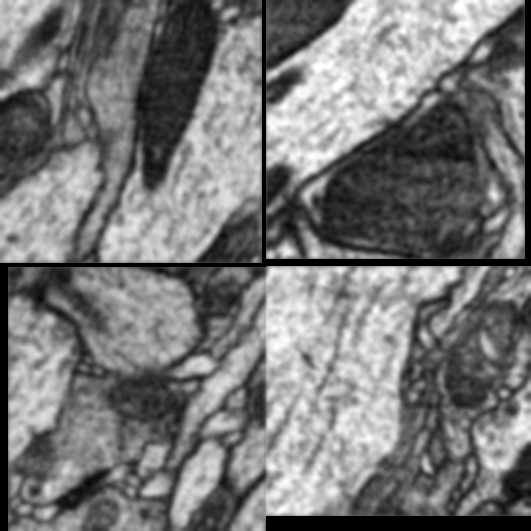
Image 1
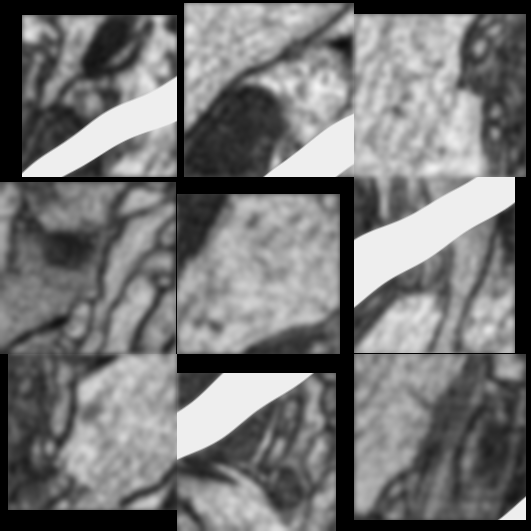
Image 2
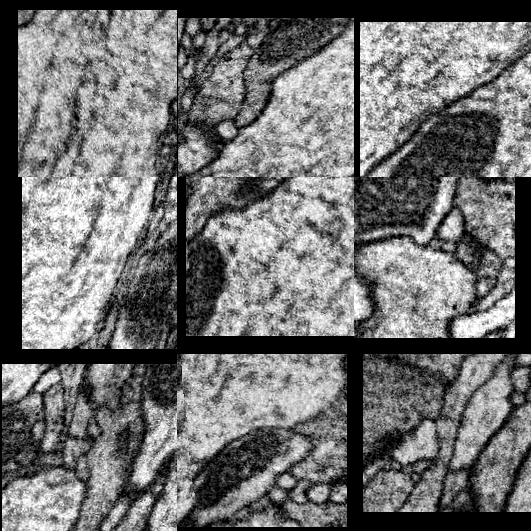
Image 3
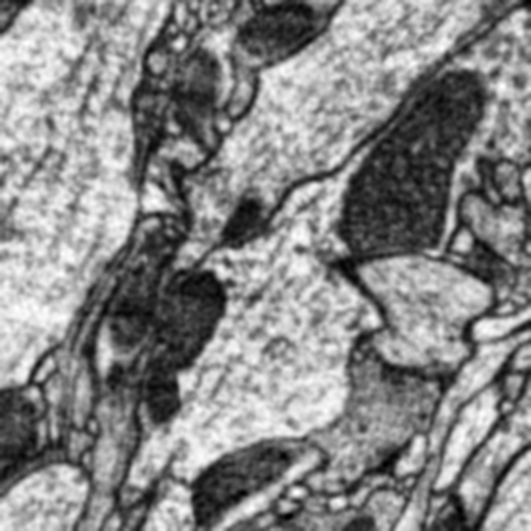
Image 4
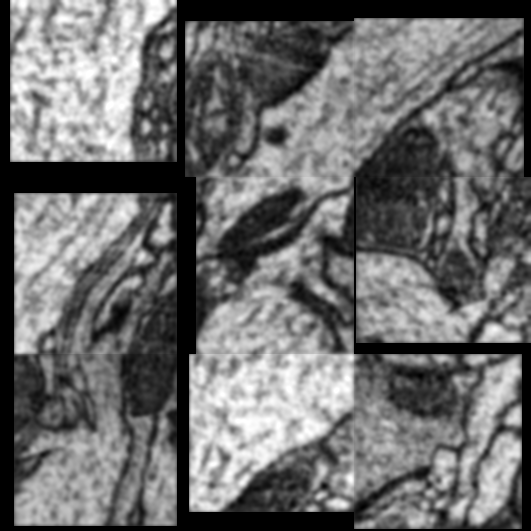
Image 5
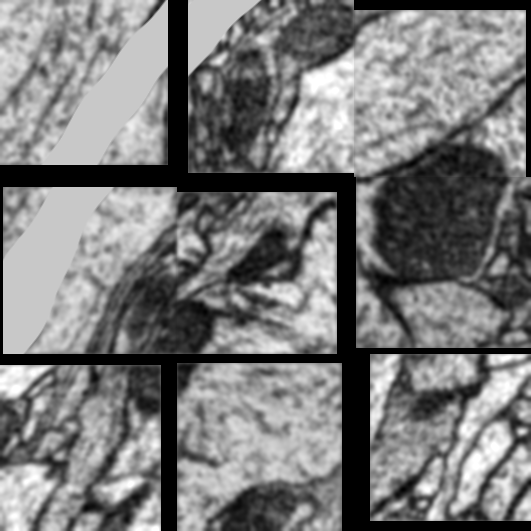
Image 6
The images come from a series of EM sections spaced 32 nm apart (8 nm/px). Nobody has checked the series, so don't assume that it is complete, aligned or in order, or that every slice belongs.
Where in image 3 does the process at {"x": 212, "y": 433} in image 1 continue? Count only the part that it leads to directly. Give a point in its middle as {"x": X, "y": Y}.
{"x": 520, "y": 377}

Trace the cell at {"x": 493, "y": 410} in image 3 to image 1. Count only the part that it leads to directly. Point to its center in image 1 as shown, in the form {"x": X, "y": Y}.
{"x": 203, "y": 470}

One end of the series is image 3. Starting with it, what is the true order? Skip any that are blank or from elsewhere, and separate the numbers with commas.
3, 4, 6, 2, 5, 1

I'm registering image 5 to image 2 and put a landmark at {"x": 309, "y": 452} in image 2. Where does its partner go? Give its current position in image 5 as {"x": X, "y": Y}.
{"x": 470, "y": 231}

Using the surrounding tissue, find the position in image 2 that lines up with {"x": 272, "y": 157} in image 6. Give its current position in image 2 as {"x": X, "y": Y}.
{"x": 76, "y": 487}

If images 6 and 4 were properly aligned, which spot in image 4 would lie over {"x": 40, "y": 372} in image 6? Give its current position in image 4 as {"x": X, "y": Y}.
{"x": 38, "y": 350}

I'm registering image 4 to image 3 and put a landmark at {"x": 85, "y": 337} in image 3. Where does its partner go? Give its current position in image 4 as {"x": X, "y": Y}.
{"x": 58, "y": 343}

